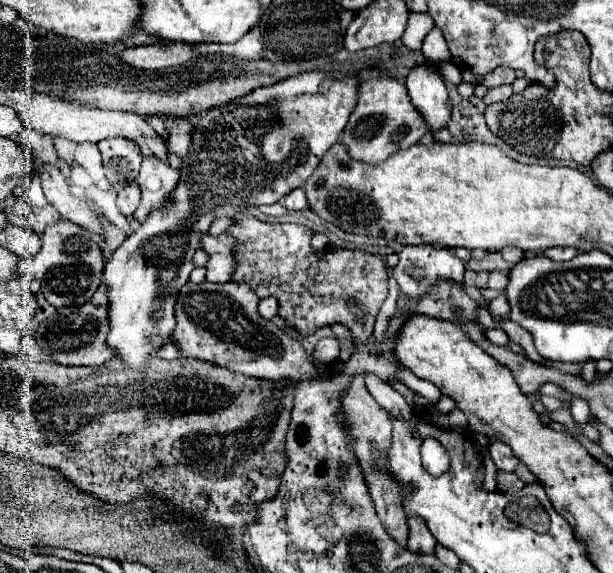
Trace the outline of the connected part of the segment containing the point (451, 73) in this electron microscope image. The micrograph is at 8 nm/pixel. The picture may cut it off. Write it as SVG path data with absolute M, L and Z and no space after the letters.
M444 59L444 61L438 63L438 67L440 67L440 73L442 73L442 77L444 77L446 81L450 81L450 83L454 83L454 85L460 85L460 81L462 81L460 69L458 69L452 61Z

